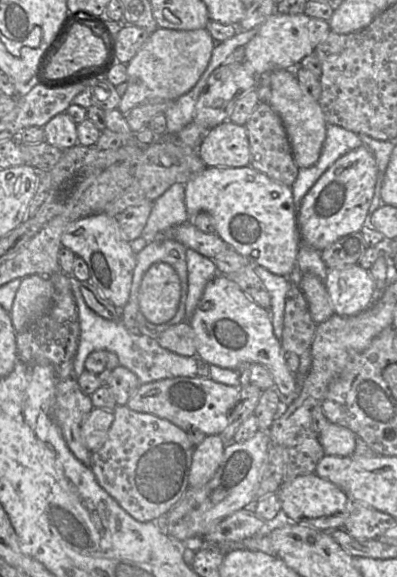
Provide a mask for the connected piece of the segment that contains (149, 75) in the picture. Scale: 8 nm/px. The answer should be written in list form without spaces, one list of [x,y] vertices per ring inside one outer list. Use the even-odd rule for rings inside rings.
[[[158,27],[126,64],[128,87],[118,105],[120,112],[125,115],[147,101],[175,101],[189,92],[206,70],[215,44],[205,28],[185,31]]]

